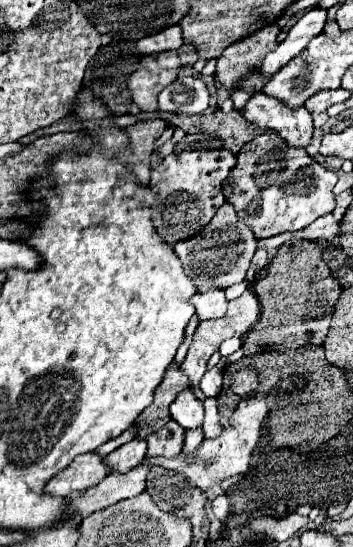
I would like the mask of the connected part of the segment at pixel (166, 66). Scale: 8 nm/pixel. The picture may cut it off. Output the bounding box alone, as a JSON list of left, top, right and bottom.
[128,50,182,112]

